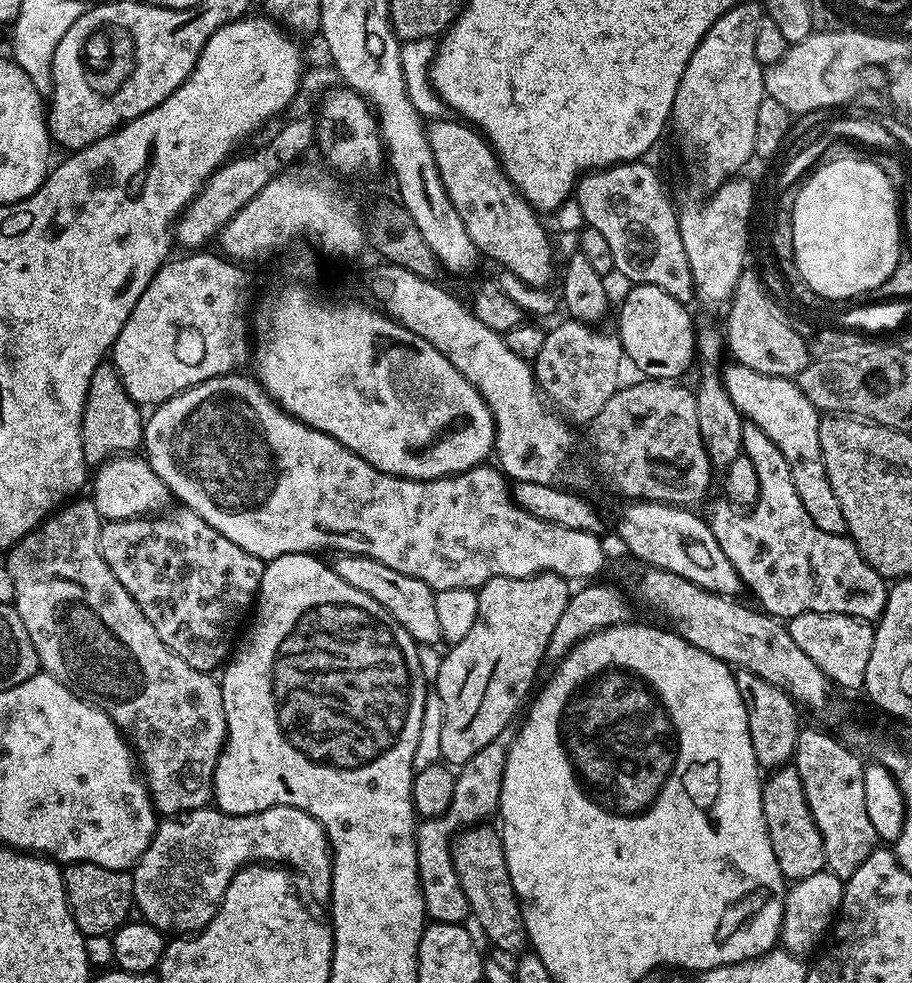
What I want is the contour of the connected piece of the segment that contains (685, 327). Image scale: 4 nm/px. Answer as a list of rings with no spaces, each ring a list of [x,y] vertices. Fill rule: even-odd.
[[[649,284],[629,287],[620,304],[620,346],[624,355],[645,377],[653,380],[676,380],[697,355],[697,329],[692,329],[689,309],[680,304],[666,290]]]

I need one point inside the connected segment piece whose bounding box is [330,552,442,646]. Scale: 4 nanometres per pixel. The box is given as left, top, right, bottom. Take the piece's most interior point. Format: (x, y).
(411, 602)

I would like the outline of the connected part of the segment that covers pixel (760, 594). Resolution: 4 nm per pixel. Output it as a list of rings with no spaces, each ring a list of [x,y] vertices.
[[[751,422],[745,423],[741,446],[743,456],[750,458],[758,474],[757,500],[747,513],[749,516],[743,516],[743,511],[732,510],[730,514],[716,512],[713,516],[709,515],[707,521],[718,538],[718,546],[722,546],[722,554],[730,558],[734,570],[740,575],[741,585],[756,595],[755,603],[768,615],[784,622],[807,612],[846,614],[869,622],[879,620],[888,601],[886,580],[863,560],[855,542],[847,535],[835,536],[814,526],[814,518],[806,514],[806,506],[802,506],[802,498],[798,498],[798,490],[782,450],[778,450],[778,446],[766,438],[761,428]]]

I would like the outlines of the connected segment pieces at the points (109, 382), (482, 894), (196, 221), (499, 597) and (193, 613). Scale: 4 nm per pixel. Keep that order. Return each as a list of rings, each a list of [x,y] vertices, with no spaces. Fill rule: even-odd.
[[[110,362],[98,365],[90,378],[80,427],[85,465],[99,466],[117,454],[135,453],[144,443],[146,420],[143,415],[140,417],[140,412],[141,405],[132,400],[130,394],[126,394],[116,367]]]
[[[481,822],[456,833],[452,842],[452,865],[468,899],[471,915],[480,916],[480,928],[485,938],[504,952],[516,952],[524,944],[526,925],[520,915],[521,903],[516,899],[516,891],[510,882],[500,833],[495,827],[488,826]]]
[[[300,116],[297,120],[288,120],[257,152],[249,156],[237,155],[220,165],[209,176],[208,181],[201,186],[196,197],[189,202],[173,225],[173,239],[175,243],[184,247],[184,250],[200,250],[205,247],[208,239],[215,237],[230,220],[246,204],[266,182],[270,182],[295,156],[306,151],[314,144],[314,124],[306,117]],[[237,159],[237,160],[236,160]]]
[[[537,572],[526,578],[499,576],[480,585],[476,593],[477,616],[469,633],[448,648],[436,672],[434,690],[441,698],[444,715],[440,752],[443,763],[465,764],[505,731],[520,699],[533,691],[532,679],[540,663],[545,663],[544,651],[569,595],[569,581],[553,572]]]
[[[176,506],[163,514],[153,515],[151,518],[137,518],[134,520],[118,520],[108,522],[100,530],[100,553],[104,561],[110,566],[114,573],[126,562],[126,554],[132,554],[134,550],[142,550],[138,546],[152,546],[152,552],[158,556],[158,560],[164,560],[164,564],[176,564],[172,566],[174,582],[170,582],[170,590],[174,590],[174,598],[162,598],[162,594],[148,594],[148,580],[144,580],[142,570],[134,570],[132,581],[122,582],[126,590],[130,592],[140,604],[142,614],[150,618],[150,626],[158,630],[158,638],[170,646],[170,650],[177,652],[194,670],[215,673],[229,659],[233,651],[232,639],[244,620],[244,615],[249,615],[256,599],[256,592],[262,587],[262,574],[264,573],[265,561],[259,560],[254,554],[242,550],[226,534],[214,530],[214,526],[207,524],[199,514],[192,512],[189,508]]]

